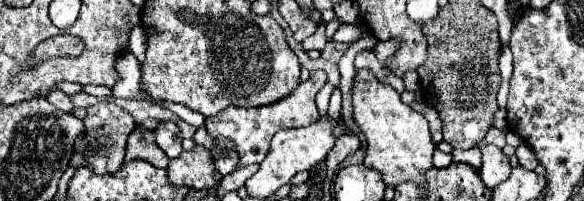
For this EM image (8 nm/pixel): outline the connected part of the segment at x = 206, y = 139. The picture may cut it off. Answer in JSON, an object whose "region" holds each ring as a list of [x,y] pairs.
{"region":[[[205,126],[197,128],[197,132],[195,132],[193,140],[195,140],[195,144],[199,144],[199,146],[205,146],[205,148],[209,148],[209,150],[217,150],[217,146],[215,146],[215,140],[209,136],[209,132],[205,130]]]}

